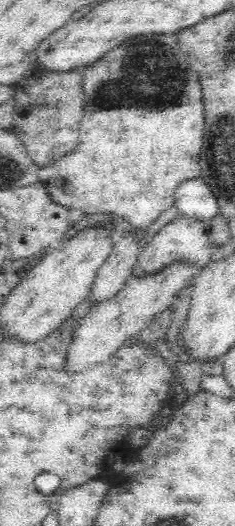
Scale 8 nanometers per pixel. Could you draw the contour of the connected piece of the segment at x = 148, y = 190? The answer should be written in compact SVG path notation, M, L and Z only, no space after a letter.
M147 34L129 42L125 40L99 62L87 65L82 71L85 116L81 122L81 142L63 160L52 164L54 171L45 182L47 197L67 212L79 210L84 216L115 216L125 220L133 230L148 229L160 214L173 206L177 186L201 174L199 154L203 146L203 102L199 80L195 72L189 70L177 38L167 34Z

